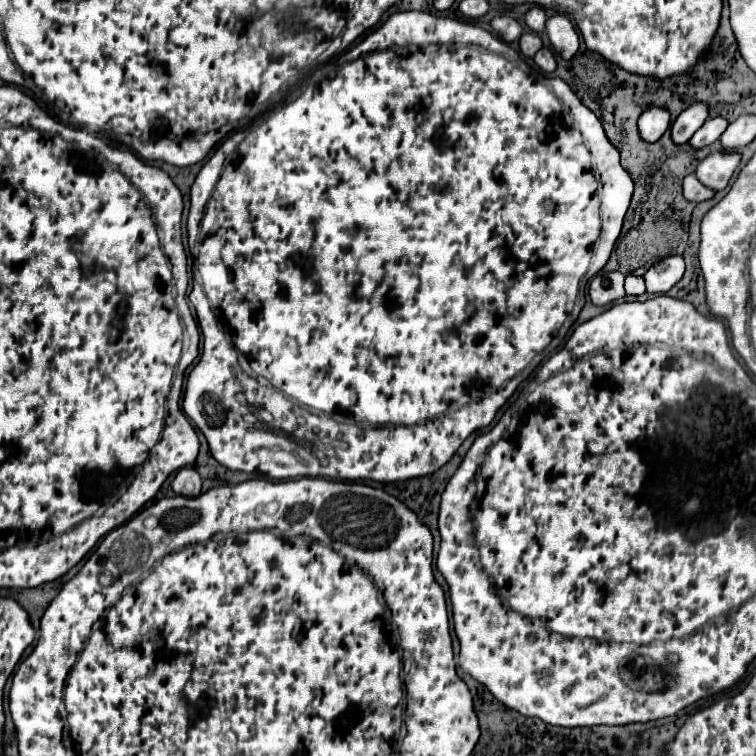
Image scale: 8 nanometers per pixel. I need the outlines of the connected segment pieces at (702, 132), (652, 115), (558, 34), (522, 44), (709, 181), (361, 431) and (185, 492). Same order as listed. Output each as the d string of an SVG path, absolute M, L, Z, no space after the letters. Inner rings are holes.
M723 117L707 119L707 121L699 127L699 131L695 131L695 135L691 137L689 143L691 143L695 149L701 149L701 147L705 147L705 145L711 145L713 141L717 141L717 139L723 135L723 131L727 129L727 125L729 125L729 121L723 119Z
M649 107L639 117L639 133L645 141L655 143L669 129L669 123L671 123L671 115L667 109Z
M553 15L545 23L545 33L553 49L563 57L571 59L579 49L579 35L567 15Z
M523 33L519 37L519 49L525 57L533 57L541 47L543 47L543 43L535 33Z
M713 151L699 163L695 173L703 185L707 185L715 191L721 191L727 187L739 161L741 161L741 155L735 151L729 151L729 153Z
M423 11L393 13L383 25L347 49L345 61L347 63L341 63L339 55L331 65L325 65L323 69L329 69L331 77L321 77L319 85L309 83L293 103L273 109L261 125L247 133L247 137L239 143L239 149L235 149L235 153L231 153L225 161L225 153L237 147L237 139L233 139L233 135L227 137L191 185L191 209L187 217L189 239L199 233L199 221L203 221L197 255L201 283L195 281L189 299L197 311L199 329L203 333L203 355L189 375L183 395L183 411L205 435L217 463L231 471L257 471L269 479L325 477L339 481L371 479L383 483L435 473L453 457L473 431L487 427L495 419L497 411L528 378L529 371L523 369L531 363L531 353L533 357L541 353L561 325L559 331L567 333L571 328L575 318L565 319L573 309L577 291L580 290L581 295L576 302L579 308L572 313L580 313L586 302L586 285L605 267L621 233L623 217L633 195L633 181L619 165L619 151L607 139L601 121L579 101L569 85L558 77L546 77L535 69L533 73L512 45L477 24L450 17L435 17ZM238 351L251 361L253 371L265 377L273 387L263 387L242 370ZM257 389L260 399L268 399L267 410L273 416L272 428L277 429L279 423L283 425L287 421L289 425L295 425L295 419L299 423L299 417L303 423L309 413L315 415L317 421L317 413L325 413L323 449L329 449L329 453L335 455L321 461L315 451L299 445L291 437L275 435L271 431L245 429L243 416L251 409L240 404L236 395L237 392L254 392Z
M183 467L177 471L171 487L177 495L183 495L183 497L197 497L201 493L201 475L193 469L193 467Z

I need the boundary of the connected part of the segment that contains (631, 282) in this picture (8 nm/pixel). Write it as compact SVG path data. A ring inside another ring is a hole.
M627 275L627 279L625 279L625 291L627 291L627 295L635 295L635 297L643 295L645 293L645 281L643 281L643 277Z

